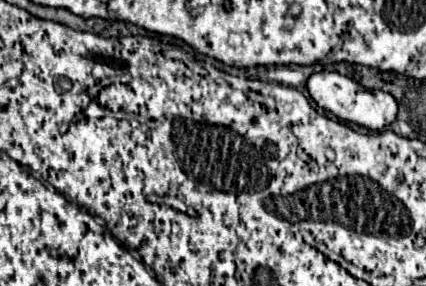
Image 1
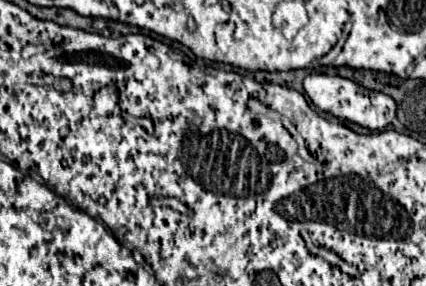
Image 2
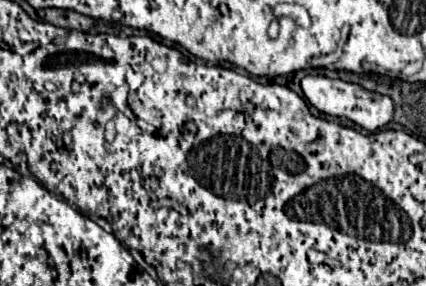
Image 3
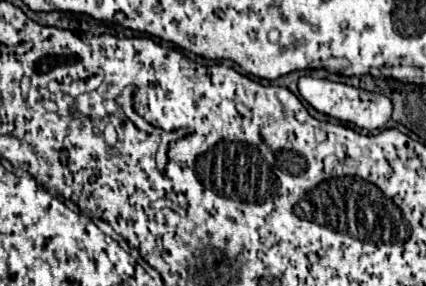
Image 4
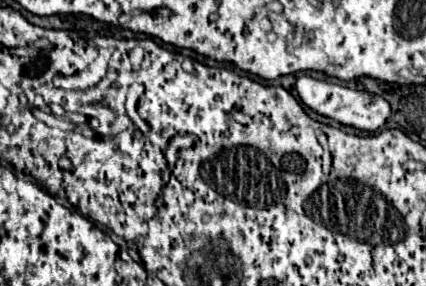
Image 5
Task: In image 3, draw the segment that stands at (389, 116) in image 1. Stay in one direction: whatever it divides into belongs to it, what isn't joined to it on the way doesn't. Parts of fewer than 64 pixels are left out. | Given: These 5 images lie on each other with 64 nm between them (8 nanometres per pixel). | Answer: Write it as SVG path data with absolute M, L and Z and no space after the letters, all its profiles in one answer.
M304 76L300 84L302 84L304 96L308 98L308 102L316 110L320 110L324 114L330 114L330 116L338 116L338 118L348 118L368 132L376 132L392 120L392 114L394 114L392 100L388 96L378 94L378 92L364 90L358 84L350 84L350 82L344 82L344 80L332 80L332 78L326 78L326 76Z

